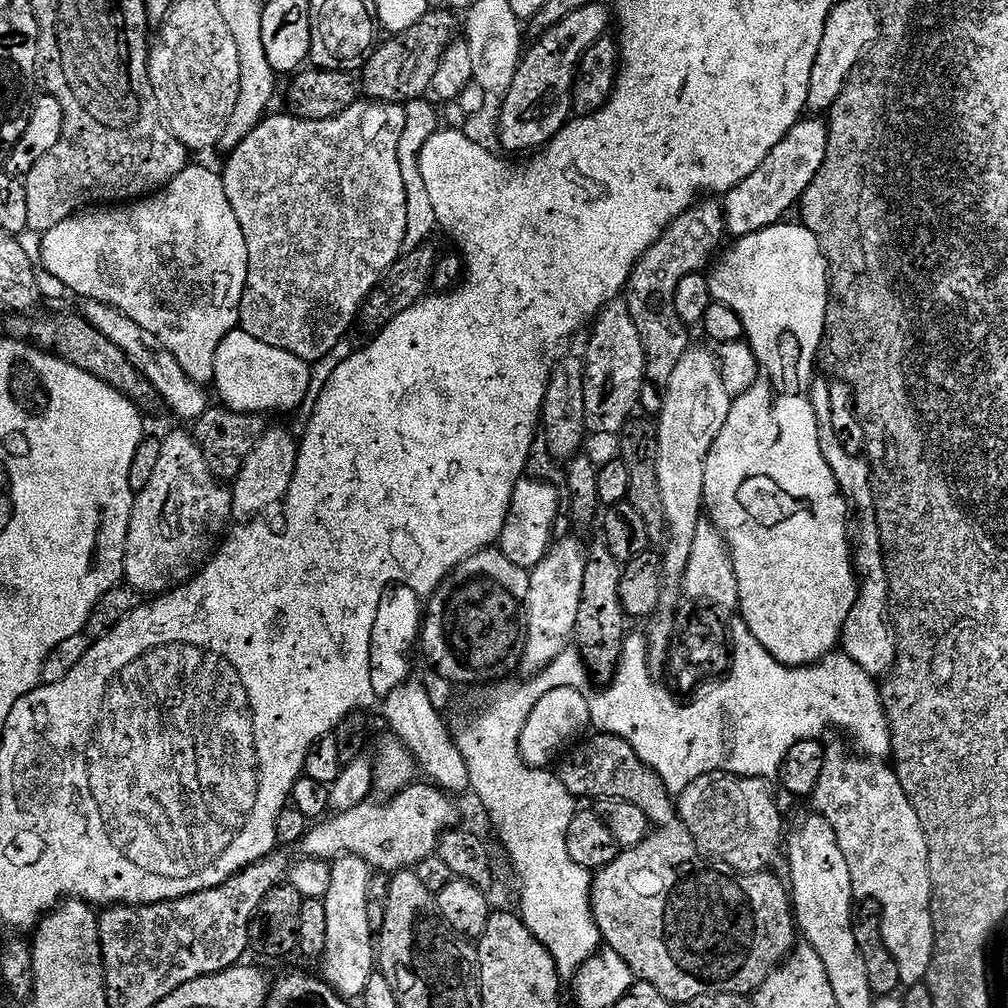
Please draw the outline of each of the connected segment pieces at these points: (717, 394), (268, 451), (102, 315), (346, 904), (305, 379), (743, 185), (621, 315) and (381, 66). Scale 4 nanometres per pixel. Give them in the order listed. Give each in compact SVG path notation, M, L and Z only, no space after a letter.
M695 348L685 353L670 374L662 392L663 404L655 425L657 482L667 524L664 556L662 552L662 576L665 581L680 582L684 579L684 571L690 562L694 530L702 519L706 458L722 426L726 426L734 399L726 392L715 355L711 351L708 353Z
M269 427L260 440L249 451L241 470L237 473L231 485L232 516L240 522L248 522L259 512L272 508L281 503L290 490L290 482L296 469L296 454L298 440L284 428Z
M84 300L82 306L84 306L83 318L104 334L114 346L120 347L126 353L129 362L153 384L154 390L161 396L163 407L167 411L170 410L178 419L189 420L189 422L202 418L204 412L210 407L208 396L204 393L207 392L205 385L190 379L186 370L178 366L178 358L174 358L174 354L149 342L146 339L146 333L138 326L138 322L126 318L126 314L118 311L113 304L103 304L100 300Z
M338 856L331 861L330 890L323 896L326 906L326 946L322 963L324 963L324 976L322 980L328 984L333 993L345 998L363 997L366 982L370 982L374 969L377 967L376 949L374 947L374 916L368 913L368 891L372 888L373 869L362 858L357 856Z
M242 330L227 332L214 358L214 389L224 399L221 400L223 407L235 412L288 412L309 397L311 381L309 361L290 354L290 350L266 346L266 342L258 342L254 334L246 334Z
M808 116L798 120L753 174L725 193L722 202L725 233L739 238L779 223L785 217L783 215L799 203L821 169L827 145L828 128L823 119Z
M623 299L611 300L600 315L595 317L592 326L588 353L583 353L582 356L586 413L590 417L591 431L593 428L596 432L608 432L616 419L620 419L620 422L627 421L641 403L641 392L646 387L646 358L642 338L639 337L634 319Z
M429 10L416 25L395 33L369 55L368 63L362 69L362 92L369 101L399 104L421 99L427 93L431 79L438 70L439 60L457 35L456 20L452 17L455 15L451 11L443 11Z

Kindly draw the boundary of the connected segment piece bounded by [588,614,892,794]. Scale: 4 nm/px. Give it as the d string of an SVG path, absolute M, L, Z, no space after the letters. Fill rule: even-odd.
M736 615L736 624L732 624L732 632L736 632L736 672L732 672L732 680L728 680L728 684L724 684L724 688L720 688L720 692L712 692L712 696L708 696L708 700L700 700L700 704L696 704L696 708L679 708L677 704L672 704L671 691L663 688L662 685L656 684L657 677L650 670L648 665L648 638L647 635L640 636L629 635L624 642L624 649L620 654L620 665L616 667L615 674L612 679L603 685L601 692L591 693L588 696L588 705L590 706L590 714L592 715L591 727L597 733L608 733L624 739L633 747L635 754L641 759L642 763L653 769L658 778L662 780L669 794L679 794L686 790L686 786L690 786L690 782L694 782L698 778L702 778L711 772L728 772L732 776L754 776L757 778L772 778L772 775L779 773L783 767L784 760L788 757L788 752L796 744L802 740L815 741L816 736L823 734L827 728L845 728L848 731L850 739L856 743L855 751L863 754L868 758L884 758L892 751L892 731L888 726L888 716L884 713L884 701L880 699L880 688L874 679L874 676L867 673L862 666L858 666L843 650L833 650L827 654L821 655L817 664L801 666L799 668L791 668L783 664L773 653L768 652L762 646L762 642L758 642L758 638L754 638L752 631L746 626L743 616Z

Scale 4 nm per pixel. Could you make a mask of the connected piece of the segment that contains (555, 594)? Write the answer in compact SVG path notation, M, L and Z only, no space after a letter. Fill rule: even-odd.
M564 536L560 541L557 539L536 568L531 569L524 603L524 654L519 663L526 673L538 673L569 645L578 622L578 602L582 602L585 559L585 545L580 545L572 536Z

